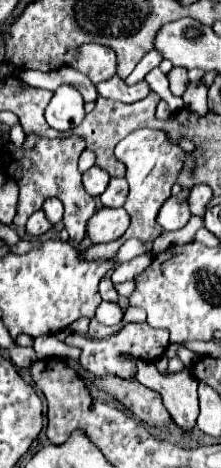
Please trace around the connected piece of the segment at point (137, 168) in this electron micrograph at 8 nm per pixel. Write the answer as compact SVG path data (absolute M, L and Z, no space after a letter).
M137 130L133 134L129 134L127 138L123 138L117 148L115 148L115 156L125 164L127 172L125 172L125 180L129 182L129 196L125 202L125 210L131 216L131 226L127 228L127 232L107 244L91 244L87 250L83 250L83 258L87 260L109 260L117 254L119 246L127 240L127 238L139 238L145 242L155 240L163 228L157 226L157 212L163 206L163 202L171 196L171 186L177 182L177 176L183 168L183 160L185 160L185 152L173 144L165 132L161 130Z

